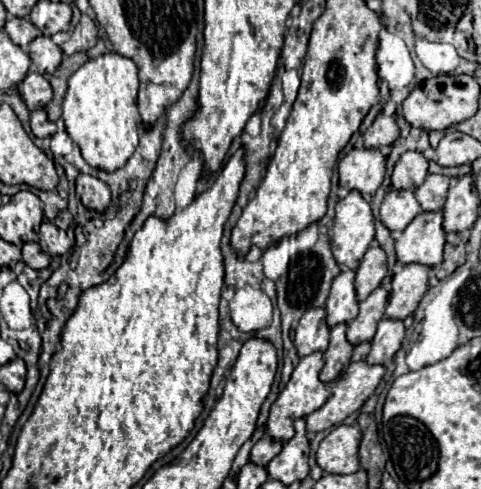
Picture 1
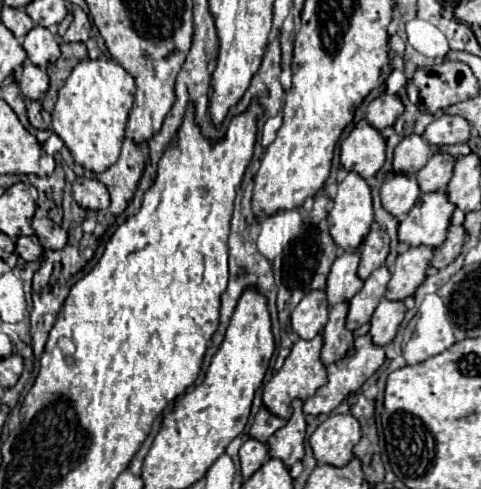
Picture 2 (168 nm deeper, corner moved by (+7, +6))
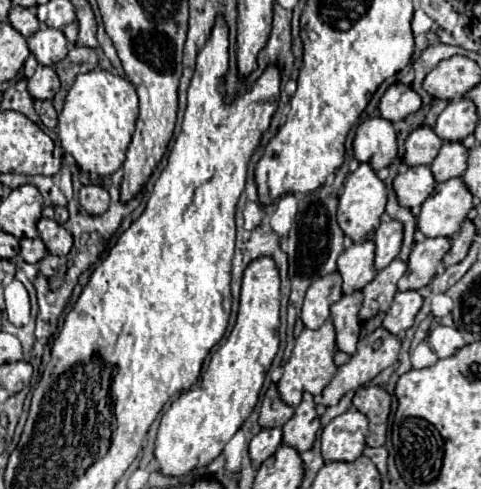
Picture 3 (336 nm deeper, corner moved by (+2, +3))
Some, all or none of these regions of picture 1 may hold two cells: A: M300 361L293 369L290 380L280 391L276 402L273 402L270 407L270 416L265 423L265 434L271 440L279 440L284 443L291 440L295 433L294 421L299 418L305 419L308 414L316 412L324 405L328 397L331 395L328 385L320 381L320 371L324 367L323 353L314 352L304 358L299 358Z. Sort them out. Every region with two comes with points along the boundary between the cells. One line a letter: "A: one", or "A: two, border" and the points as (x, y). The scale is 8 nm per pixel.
A: one

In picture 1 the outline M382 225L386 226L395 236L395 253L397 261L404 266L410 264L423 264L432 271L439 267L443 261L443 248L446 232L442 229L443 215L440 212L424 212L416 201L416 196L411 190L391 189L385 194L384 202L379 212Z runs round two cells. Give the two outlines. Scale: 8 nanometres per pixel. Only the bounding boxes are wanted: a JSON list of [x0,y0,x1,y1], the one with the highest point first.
[[379,188,423,235],[395,212,447,271]]

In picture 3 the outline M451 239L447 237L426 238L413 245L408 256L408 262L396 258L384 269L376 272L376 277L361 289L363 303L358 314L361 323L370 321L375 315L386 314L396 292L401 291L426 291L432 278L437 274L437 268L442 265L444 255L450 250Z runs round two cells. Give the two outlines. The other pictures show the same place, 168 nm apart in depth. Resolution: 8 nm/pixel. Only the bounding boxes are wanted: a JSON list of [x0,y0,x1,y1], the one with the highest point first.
[[397,237,451,292],[358,258,407,323]]

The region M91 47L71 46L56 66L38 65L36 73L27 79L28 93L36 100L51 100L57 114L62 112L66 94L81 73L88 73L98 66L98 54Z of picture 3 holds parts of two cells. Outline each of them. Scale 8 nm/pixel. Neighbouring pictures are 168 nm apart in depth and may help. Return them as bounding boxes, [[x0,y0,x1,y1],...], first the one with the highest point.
[[51,46,98,114],[27,65,60,103]]

